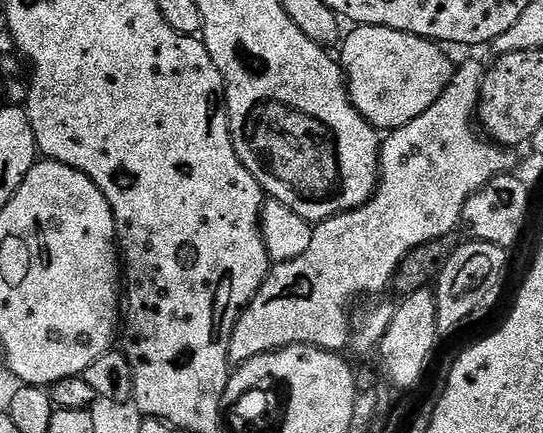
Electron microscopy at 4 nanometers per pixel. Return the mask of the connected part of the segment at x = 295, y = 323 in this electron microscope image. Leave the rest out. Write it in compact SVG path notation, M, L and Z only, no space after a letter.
M459 62L449 85L444 93L440 93L440 97L436 97L434 104L420 113L416 121L408 121L408 125L389 132L381 140L378 156L380 174L372 198L355 211L323 219L314 227L312 245L308 245L308 249L304 249L300 257L271 266L256 297L252 297L252 301L236 321L228 345L231 364L241 365L266 351L279 351L282 347L305 343L309 347L323 347L326 351L345 352L345 347L347 350L352 339L350 302L357 295L378 295L385 287L389 288L409 251L453 232L462 222L462 210L468 197L488 185L488 181L492 181L497 175L513 168L510 167L514 163L510 156L513 154L483 138L472 122L478 113L478 94L482 92L483 74L484 67L480 64Z

